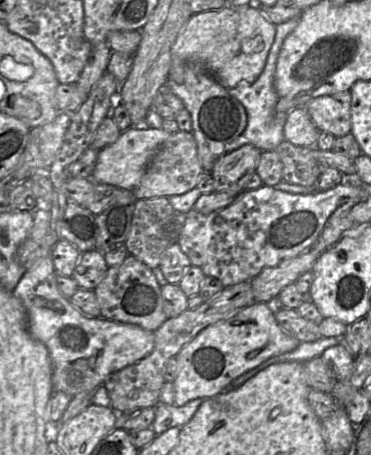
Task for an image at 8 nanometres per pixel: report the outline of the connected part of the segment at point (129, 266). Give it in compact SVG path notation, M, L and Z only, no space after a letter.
M128 254L121 264L109 267L93 291L101 318L137 325L148 331L155 331L168 319L162 306L161 287L152 269L133 255Z

